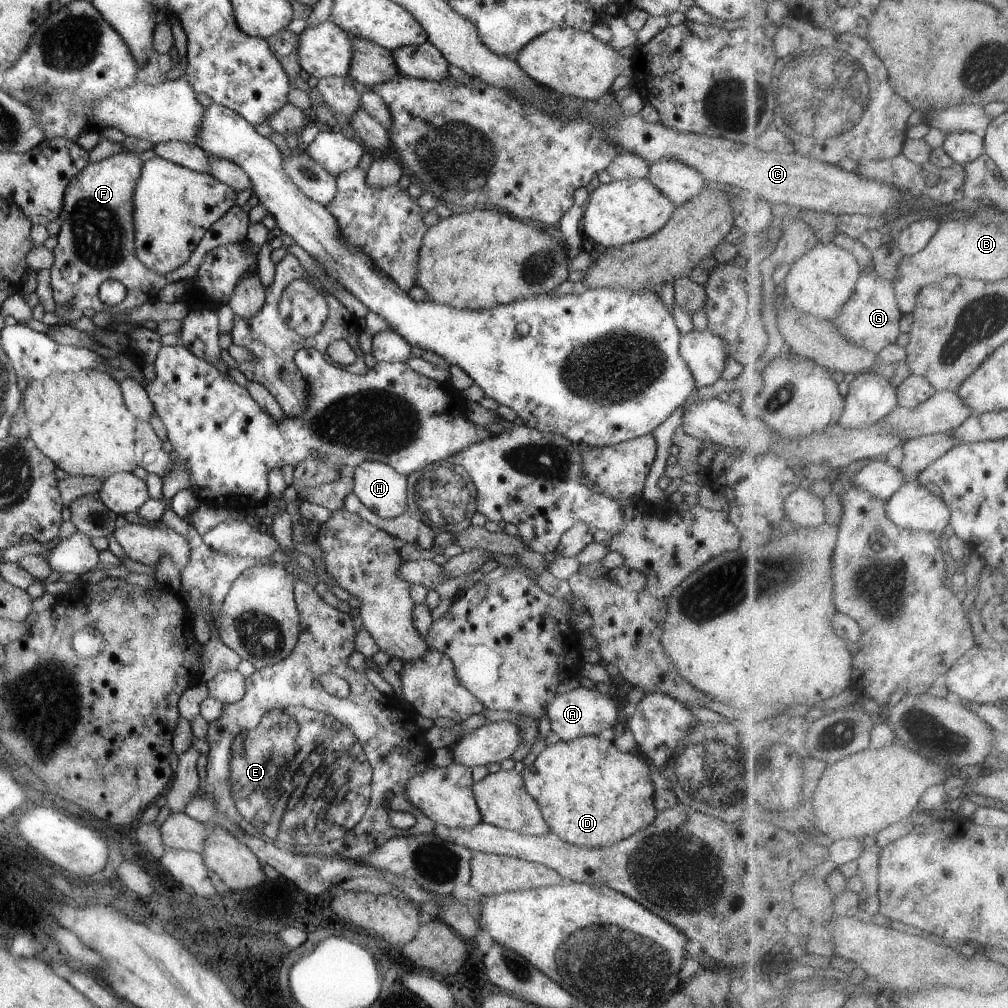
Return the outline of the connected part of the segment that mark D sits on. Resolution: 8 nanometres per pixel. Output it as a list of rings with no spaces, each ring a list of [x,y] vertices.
[[[598,735],[550,744],[532,765],[524,767],[521,775],[528,794],[540,805],[550,832],[577,847],[610,846],[651,825],[658,814],[653,801],[655,786],[646,758],[638,751],[625,753],[613,741],[600,739]]]

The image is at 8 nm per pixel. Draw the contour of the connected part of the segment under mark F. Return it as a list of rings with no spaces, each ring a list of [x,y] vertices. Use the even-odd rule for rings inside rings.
[[[119,152],[104,160],[88,163],[70,180],[59,217],[62,220],[62,226],[56,236],[58,244],[53,250],[54,263],[49,269],[56,305],[66,310],[74,308],[86,312],[116,314],[118,323],[122,323],[120,318],[122,314],[126,316],[126,312],[132,308],[155,302],[156,295],[167,284],[192,278],[208,252],[212,252],[222,244],[234,244],[234,242],[246,240],[250,225],[249,214],[235,205],[218,218],[211,228],[208,228],[190,259],[183,266],[170,272],[168,276],[148,270],[136,258],[132,218],[134,188],[143,162],[137,153]],[[106,280],[118,280],[126,288],[126,298],[118,306],[110,308],[98,298],[98,290]]]

